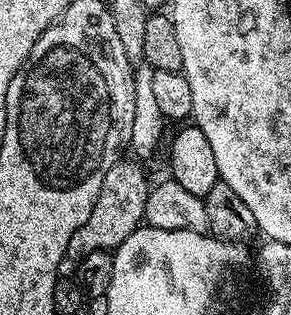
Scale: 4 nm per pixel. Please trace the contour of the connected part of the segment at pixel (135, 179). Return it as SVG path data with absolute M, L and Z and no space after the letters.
M118 159L111 171L107 171L103 187L99 187L99 199L95 199L95 207L91 207L91 216L87 218L87 223L83 223L83 227L79 227L79 231L75 231L75 235L71 235L70 258L80 259L100 249L116 251L123 239L127 239L127 235L131 235L142 224L151 181L145 178L136 160L125 160Z

